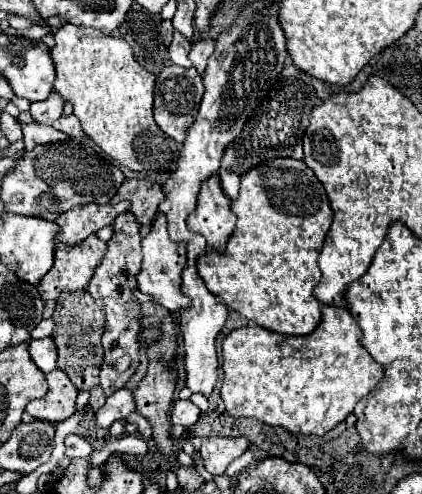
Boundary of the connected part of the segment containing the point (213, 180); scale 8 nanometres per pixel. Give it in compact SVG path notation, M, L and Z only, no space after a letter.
M215 173L201 187L197 209L187 217L187 227L201 233L207 239L207 245L217 251L225 251L225 243L235 229L235 217L229 203L229 197L225 197L225 191L221 189L221 179Z

